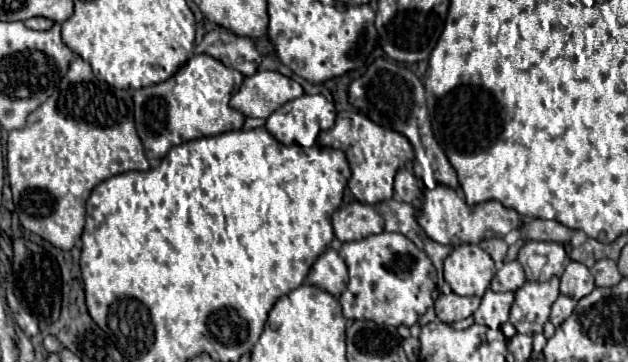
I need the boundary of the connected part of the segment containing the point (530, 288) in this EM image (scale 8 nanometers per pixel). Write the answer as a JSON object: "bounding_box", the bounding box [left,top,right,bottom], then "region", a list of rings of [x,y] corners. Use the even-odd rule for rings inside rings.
{"bounding_box":[510,276,560,336],"region":[[[552,276],[546,282],[526,282],[520,290],[516,290],[510,322],[520,334],[530,336],[542,332],[542,326],[550,314],[550,306],[560,296],[558,284],[560,280]]]}

